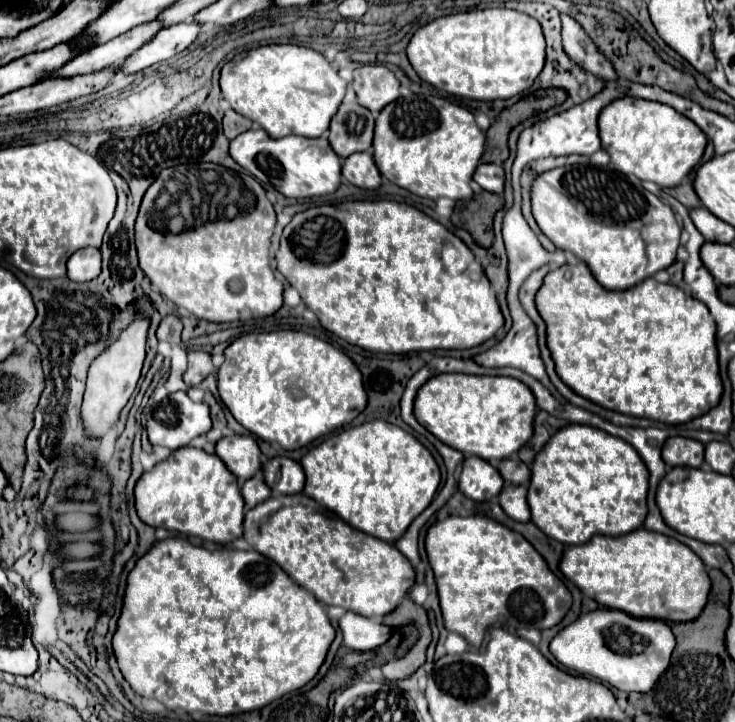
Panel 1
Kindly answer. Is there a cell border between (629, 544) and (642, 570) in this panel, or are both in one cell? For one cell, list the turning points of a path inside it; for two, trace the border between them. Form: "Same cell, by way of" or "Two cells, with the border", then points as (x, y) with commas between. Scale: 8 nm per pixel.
Same cell, by way of (633, 561)

